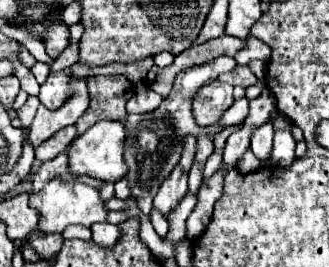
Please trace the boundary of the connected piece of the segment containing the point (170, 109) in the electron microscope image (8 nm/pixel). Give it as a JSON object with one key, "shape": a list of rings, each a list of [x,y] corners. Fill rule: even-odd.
{"shape":[[[226,55],[218,57],[210,63],[204,63],[204,65],[194,65],[194,67],[176,75],[170,95],[160,103],[160,107],[156,111],[140,113],[140,115],[128,115],[128,119],[126,119],[126,133],[128,133],[128,137],[126,137],[126,163],[128,163],[126,179],[130,181],[132,195],[138,199],[138,207],[146,217],[150,217],[152,199],[158,193],[162,181],[170,175],[170,171],[180,161],[182,139],[186,135],[208,133],[206,127],[200,127],[196,123],[194,113],[192,113],[192,101],[194,101],[196,91],[202,85],[216,81],[222,73],[234,71],[234,67],[236,67],[234,57],[226,57]]]}

